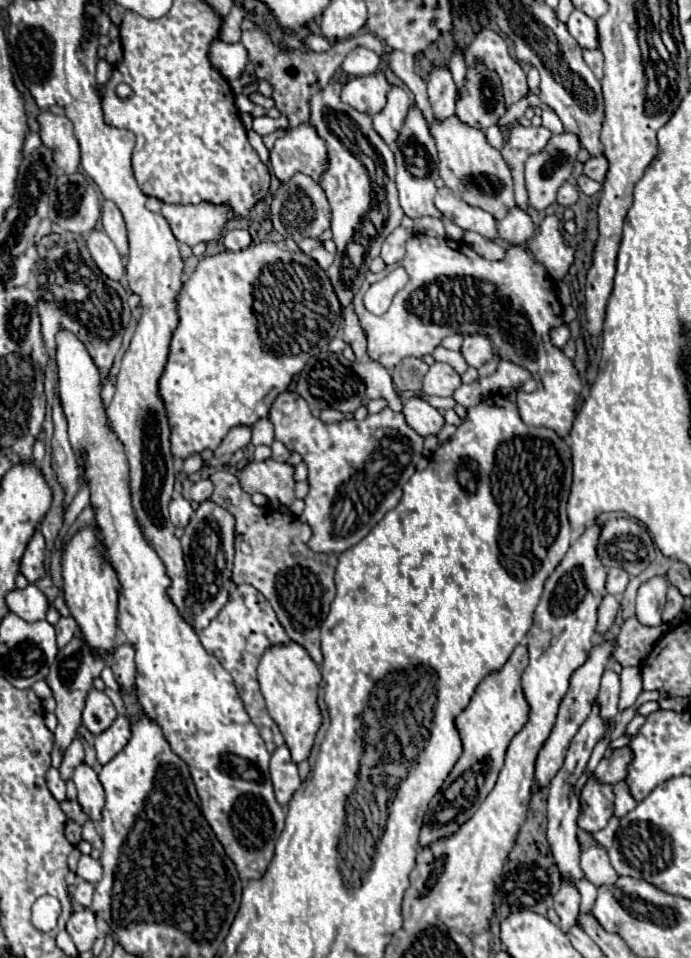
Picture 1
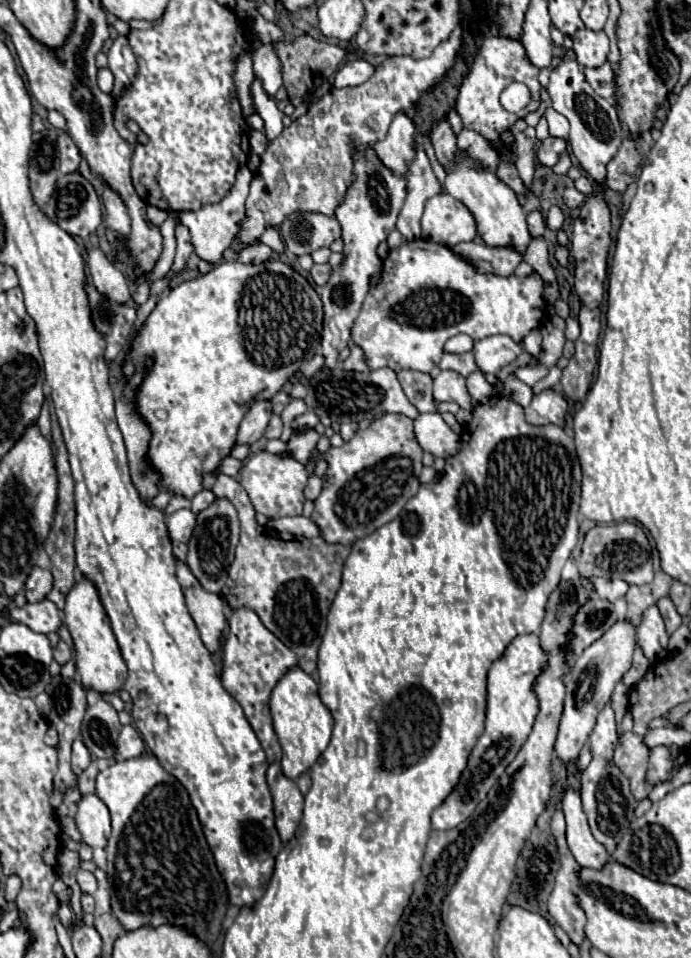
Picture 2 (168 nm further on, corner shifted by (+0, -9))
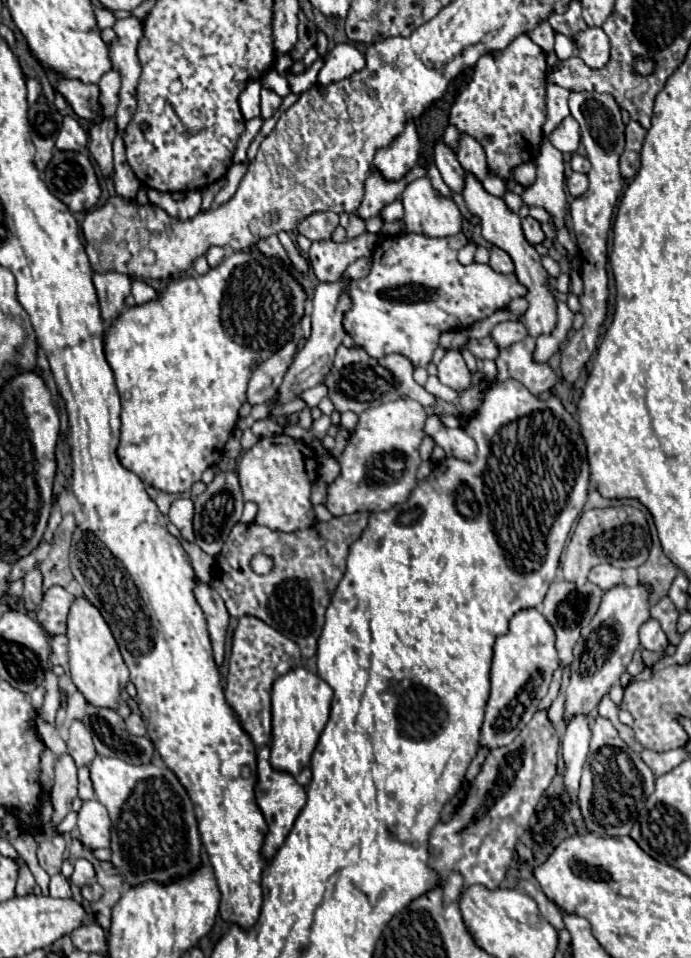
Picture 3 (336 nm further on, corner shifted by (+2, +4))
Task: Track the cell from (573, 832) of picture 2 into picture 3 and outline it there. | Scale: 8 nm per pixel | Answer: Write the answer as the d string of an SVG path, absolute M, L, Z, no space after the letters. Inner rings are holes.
M575 716L567 724L567 732L561 740L561 750L563 750L563 762L565 762L565 788L571 796L569 804L569 818L571 824L579 828L579 832L589 834L589 830L583 824L583 816L577 804L577 792L579 792L579 778L581 770L589 752L589 740L591 740L591 730L589 730L589 718L587 716Z

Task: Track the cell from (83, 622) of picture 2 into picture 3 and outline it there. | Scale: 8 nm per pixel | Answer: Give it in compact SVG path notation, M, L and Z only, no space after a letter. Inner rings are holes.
M85 596L77 598L71 604L69 618L67 618L67 638L69 638L69 674L73 684L79 692L87 698L93 706L107 706L117 708L119 694L125 690L129 682L129 670L123 662L119 646L111 634L111 628L105 624L101 612L85 600Z

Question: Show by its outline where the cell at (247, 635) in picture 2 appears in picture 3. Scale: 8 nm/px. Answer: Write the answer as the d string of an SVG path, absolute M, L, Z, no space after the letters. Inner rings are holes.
M255 616L239 618L233 632L225 698L257 748L271 744L271 686L281 674L297 668L299 664L301 652L293 640L285 638L281 632L267 626L263 620L257 620Z

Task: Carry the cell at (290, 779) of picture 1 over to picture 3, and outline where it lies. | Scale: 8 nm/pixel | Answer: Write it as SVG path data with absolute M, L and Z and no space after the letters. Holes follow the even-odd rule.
M269 746L259 748L257 752L257 788L255 788L255 796L257 796L257 804L269 824L269 832L265 836L265 844L263 844L263 856L271 858L273 852L277 852L277 848L283 844L285 836L289 834L289 828L293 828L293 820L297 818L297 812L301 812L301 808L305 806L305 790L295 782L295 778L289 772L283 770L275 770L269 762Z

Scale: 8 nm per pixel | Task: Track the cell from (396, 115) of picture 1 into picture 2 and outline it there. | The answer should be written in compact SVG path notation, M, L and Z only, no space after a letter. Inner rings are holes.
M395 115L387 137L375 145L375 153L391 173L407 175L409 163L415 157L415 127L407 115Z

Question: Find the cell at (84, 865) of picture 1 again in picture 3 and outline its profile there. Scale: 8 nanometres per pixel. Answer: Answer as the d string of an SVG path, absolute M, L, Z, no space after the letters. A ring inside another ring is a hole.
M77 858L73 860L73 876L71 876L71 882L77 884L77 886L85 886L85 884L91 884L95 882L95 870L93 870L93 864L85 858Z

